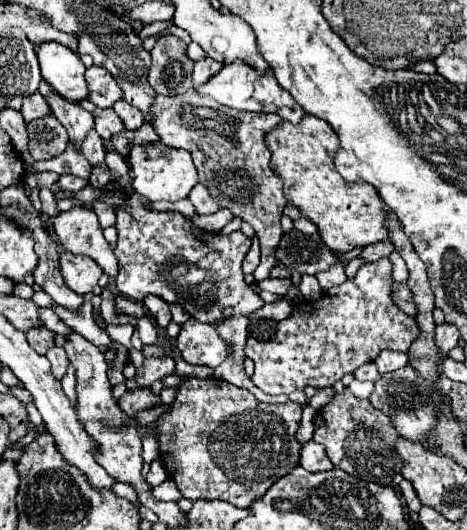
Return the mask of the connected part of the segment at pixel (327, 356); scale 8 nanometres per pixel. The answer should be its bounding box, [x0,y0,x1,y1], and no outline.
[246,259,418,395]

